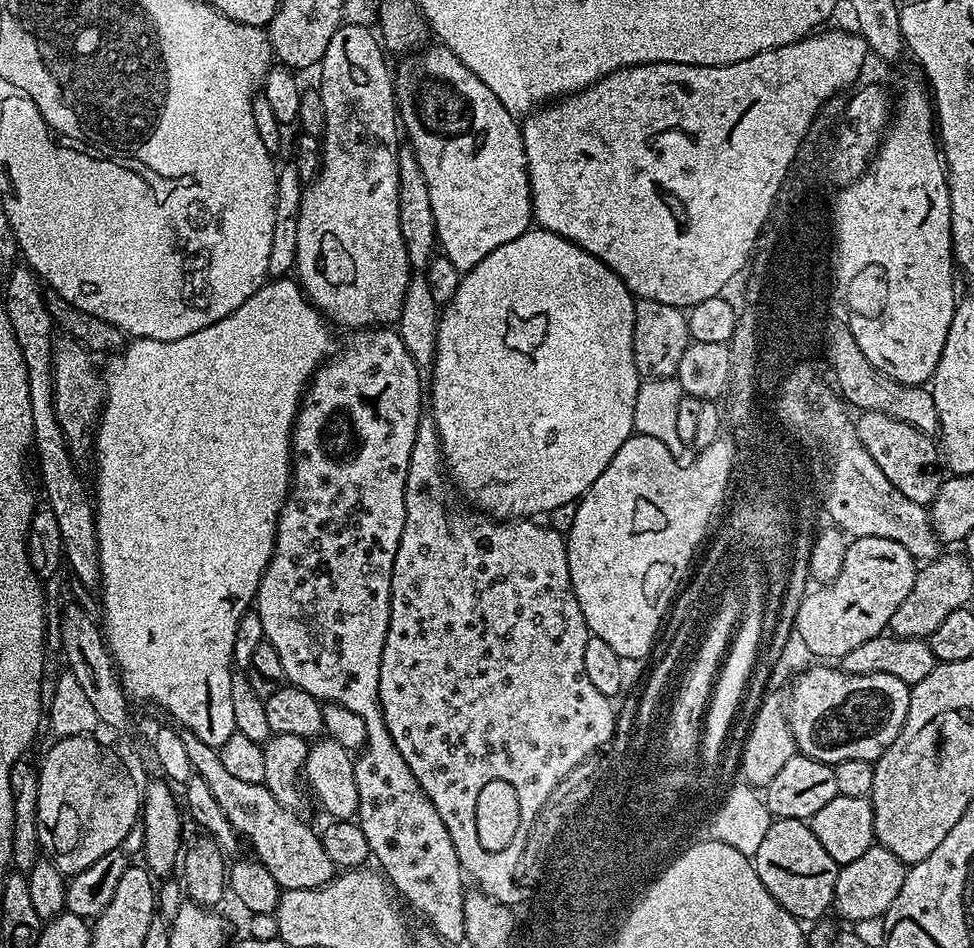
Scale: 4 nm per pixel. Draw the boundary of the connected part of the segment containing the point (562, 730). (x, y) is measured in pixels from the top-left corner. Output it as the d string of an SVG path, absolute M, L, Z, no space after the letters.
M428 418L421 419L420 425L414 434L414 448L410 450L410 466L406 474L406 494L404 497L406 498L406 526L402 526L402 538L398 542L398 554L394 554L394 570L390 578L390 594L392 595L390 598L390 626L386 630L386 642L382 650L382 666L380 667L380 677L378 678L380 709L384 715L384 722L388 727L390 738L394 738L394 746L398 746L398 754L402 754L402 758L406 758L406 766L410 766L410 774L414 774L414 778L418 778L426 798L430 798L430 802L434 802L434 810L438 810L438 818L442 818L442 823L446 825L446 831L450 833L450 842L454 842L454 850L458 854L458 862L461 869L465 873L470 874L470 876L484 876L484 880L488 880L488 884L492 884L492 880L496 880L496 884L500 884L500 888L504 888L504 880L508 880L508 868L511 868L513 859L517 856L517 849L520 848L520 843L515 848L509 849L508 852L504 852L504 856L499 856L497 852L477 850L475 847L472 847L473 849L464 848L464 832L472 834L475 830L475 799L478 798L482 786L494 779L501 779L502 782L508 782L514 786L517 790L518 803L521 807L521 822L522 825L526 824L532 819L533 812L536 812L538 807L540 807L540 802L544 800L544 796L547 796L548 790L552 788L556 780L560 779L560 776L563 776L564 772L568 771L572 764L576 763L576 760L579 760L580 756L584 756L588 749L594 748L596 744L604 748L609 743L615 730L618 712L614 706L612 709L613 701L606 694L602 694L602 690L598 690L592 685L590 678L586 678L585 651L590 633L586 626L586 618L582 618L582 610L578 606L578 598L574 594L572 583L570 582L568 546L565 537L558 530L550 528L547 523L541 522L541 524L536 524L540 522L532 518L501 522L493 520L491 516L479 510L473 510L471 507L465 506L462 503L461 497L454 491L453 485L446 475L444 456L440 452L440 439L436 433L436 425Z

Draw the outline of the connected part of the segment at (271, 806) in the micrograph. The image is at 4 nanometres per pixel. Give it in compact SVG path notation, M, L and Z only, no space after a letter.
M177 727L176 732L186 746L187 757L190 758L190 766L193 773L210 786L210 794L218 801L218 806L226 814L226 818L232 823L232 829L241 837L244 836L252 843L255 859L259 860L270 874L274 874L274 882L278 882L281 890L285 888L320 888L331 880L334 875L334 865L330 857L323 849L323 842L314 830L297 813L286 810L270 794L265 784L254 782L242 782L234 778L234 774L226 771L222 766L222 758L217 749L206 746L198 734L189 728Z

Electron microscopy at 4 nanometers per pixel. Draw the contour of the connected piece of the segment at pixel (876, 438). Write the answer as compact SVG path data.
M860 412L857 417L855 417L854 423L858 438L870 454L870 458L874 458L874 462L878 462L878 466L882 466L882 474L886 474L886 478L890 478L890 482L894 486L898 486L898 490L902 490L902 494L906 494L906 498L925 506L931 505L932 499L938 494L942 479L941 473L936 473L936 464L938 468L937 445L933 441L932 445L928 441L931 439L914 426L910 426L906 422L898 422L898 418L890 418L881 412Z

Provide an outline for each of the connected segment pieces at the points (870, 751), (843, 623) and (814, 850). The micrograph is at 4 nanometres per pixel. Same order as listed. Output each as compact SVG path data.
M839 667L808 668L786 696L788 725L801 756L835 766L850 758L875 762L898 738L910 706L910 685L890 674L850 674Z
M855 537L849 543L846 558L842 558L838 578L817 587L817 592L809 591L802 606L798 606L795 635L816 656L839 658L850 654L850 650L887 629L894 610L910 594L917 571L918 562L906 546L890 542L890 538Z
M773 819L762 846L758 846L754 857L756 873L762 878L762 886L791 916L801 922L815 922L833 907L834 886L841 865L826 854L822 842L814 838L811 827L803 820Z

